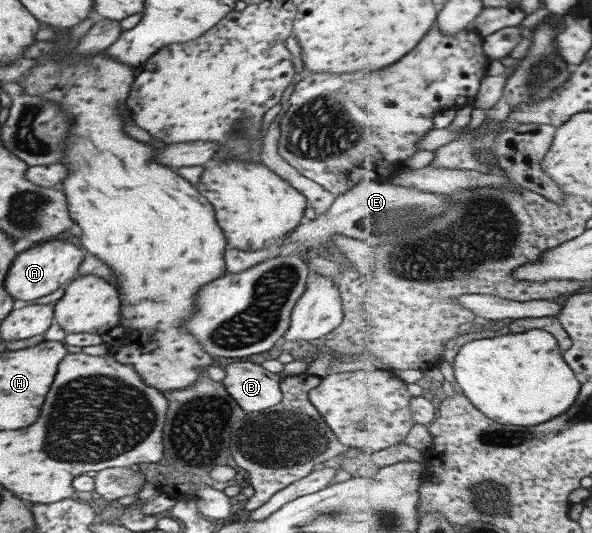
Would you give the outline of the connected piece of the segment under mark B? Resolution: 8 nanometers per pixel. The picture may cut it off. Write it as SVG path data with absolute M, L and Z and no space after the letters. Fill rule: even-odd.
M233 362L223 370L223 388L245 413L279 404L282 396L279 374L271 373L251 362Z

